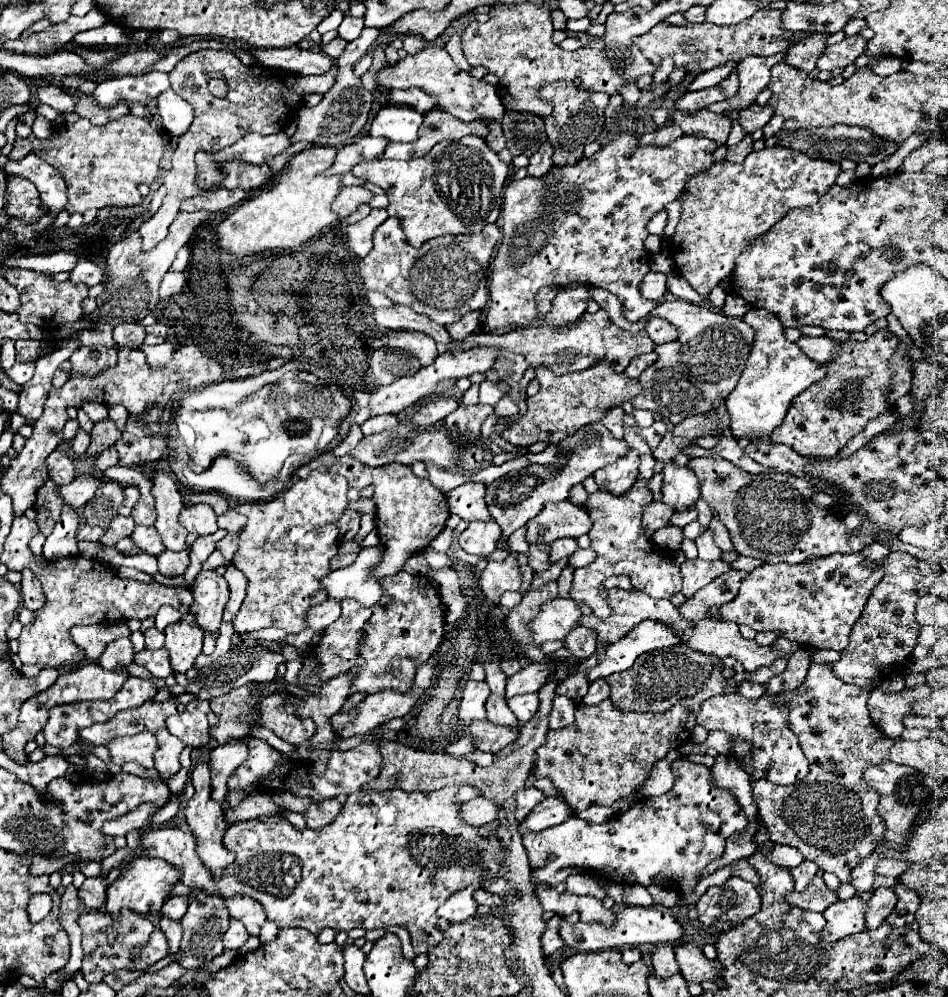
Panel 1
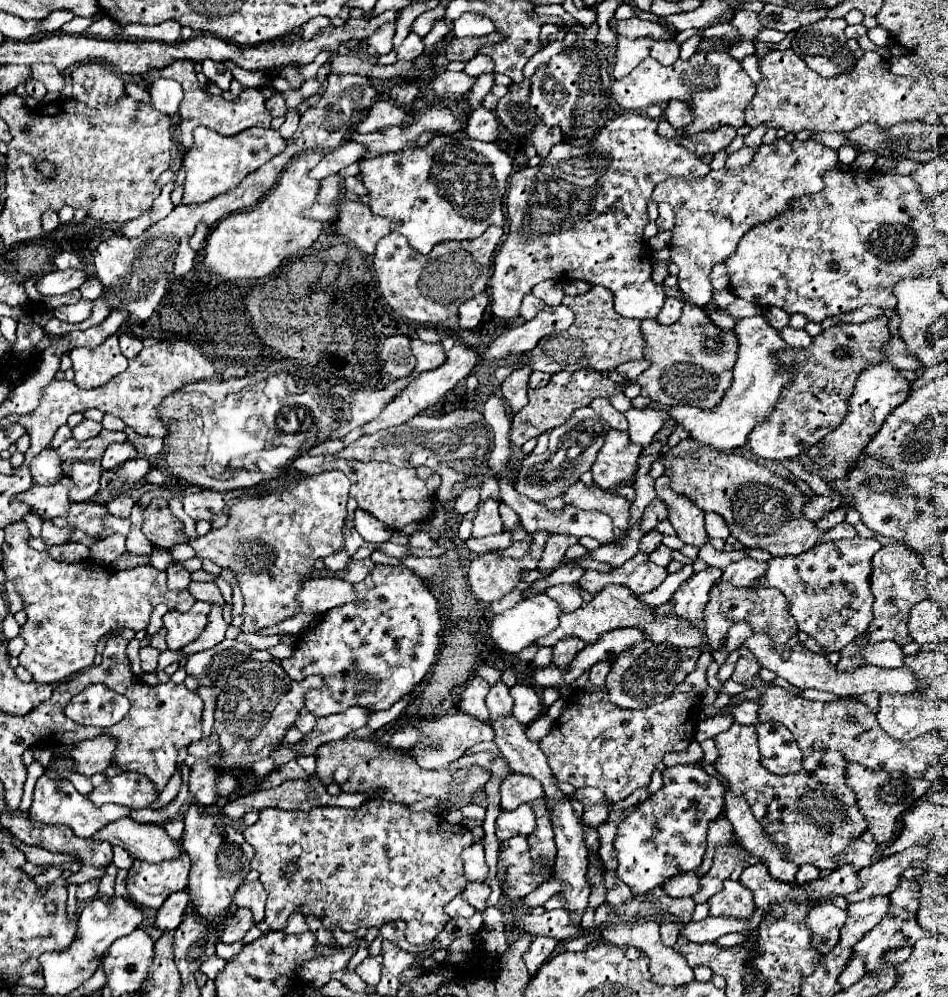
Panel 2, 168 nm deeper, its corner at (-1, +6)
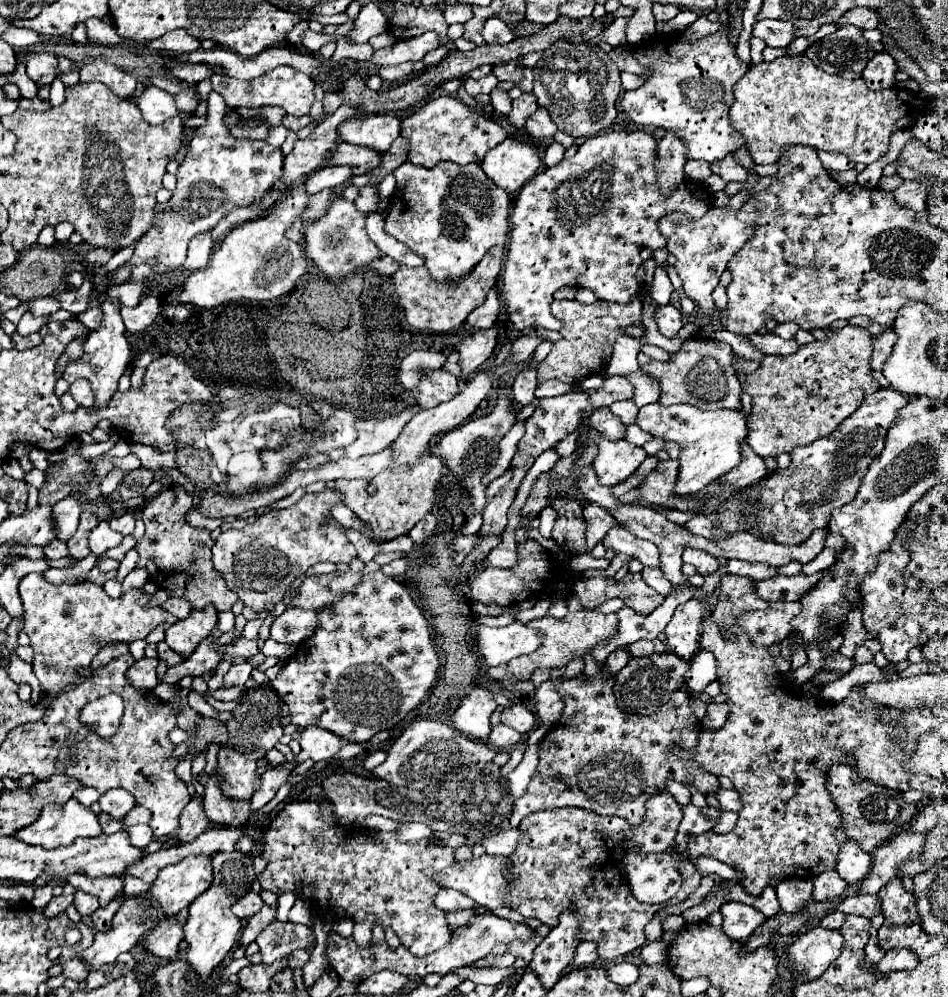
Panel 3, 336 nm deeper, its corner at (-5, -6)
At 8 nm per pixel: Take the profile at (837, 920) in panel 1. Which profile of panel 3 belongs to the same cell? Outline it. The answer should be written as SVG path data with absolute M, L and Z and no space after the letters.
M822 926L810 928L788 948L790 968L802 970L806 980L818 978L840 956L842 946L844 936L840 930L828 930Z

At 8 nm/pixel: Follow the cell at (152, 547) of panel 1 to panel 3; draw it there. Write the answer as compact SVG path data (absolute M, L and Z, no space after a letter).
M100 522L92 532L90 532L90 550L96 554L96 556L100 556L100 554L104 554L108 548L114 548L114 546L118 546L120 542L122 542L122 534L120 532L116 532L116 530L112 530L110 526L108 526L108 522Z

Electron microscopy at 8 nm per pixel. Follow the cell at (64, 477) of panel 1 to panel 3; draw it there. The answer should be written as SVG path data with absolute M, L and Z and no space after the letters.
M34 468L32 472L28 472L28 474L24 476L24 480L26 480L28 484L32 484L34 488L38 488L38 490L40 490L40 488L44 488L44 482L46 482L46 474L44 474L42 470L36 470L36 468Z

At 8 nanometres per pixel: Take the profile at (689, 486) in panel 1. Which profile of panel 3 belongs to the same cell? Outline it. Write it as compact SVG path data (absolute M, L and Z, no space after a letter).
M686 546L686 548L684 548L684 554L682 554L682 560L694 564L696 570L698 570L698 574L702 574L702 576L718 570L716 558L714 558L710 552L706 552L706 550L698 550L698 548Z

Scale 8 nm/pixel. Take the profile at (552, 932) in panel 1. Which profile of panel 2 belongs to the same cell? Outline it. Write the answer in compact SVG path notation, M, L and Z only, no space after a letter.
M540 936L540 938L532 940L532 946L524 952L524 964L526 964L528 972L530 972L530 976L534 976L536 970L550 958L550 954L556 948L556 944L558 944L556 938Z

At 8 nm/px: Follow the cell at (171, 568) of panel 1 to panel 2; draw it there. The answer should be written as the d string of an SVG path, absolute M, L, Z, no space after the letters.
M170 564L170 568L166 570L168 574L168 590L174 592L182 592L188 588L190 584L190 572L184 570L180 564Z

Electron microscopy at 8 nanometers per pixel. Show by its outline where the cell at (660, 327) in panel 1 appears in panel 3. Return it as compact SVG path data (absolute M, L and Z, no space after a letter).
M672 304L660 306L660 318L656 318L656 322L658 322L660 332L662 332L666 338L678 336L678 332L680 332L680 330L684 328L684 324L686 324L682 312L680 312L678 308L674 308Z

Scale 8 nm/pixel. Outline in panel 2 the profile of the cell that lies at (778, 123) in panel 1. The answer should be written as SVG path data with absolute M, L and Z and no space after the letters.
M758 126L758 128L754 128L746 138L744 138L744 146L748 146L748 148L752 148L754 152L760 148L760 144L762 144L762 136L766 134L766 130L768 130L768 126Z

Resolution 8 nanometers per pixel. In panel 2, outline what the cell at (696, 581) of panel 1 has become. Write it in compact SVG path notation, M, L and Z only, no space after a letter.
M708 566L706 570L694 574L688 582L684 582L670 598L672 614L692 624L702 622L704 608L708 604L708 592L720 580L720 574L720 568Z

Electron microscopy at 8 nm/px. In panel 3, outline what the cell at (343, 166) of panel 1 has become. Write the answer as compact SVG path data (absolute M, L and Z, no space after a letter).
M324 166L324 170L316 170L316 174L310 174L306 178L306 192L316 194L324 188L336 188L342 186L352 178L350 166Z

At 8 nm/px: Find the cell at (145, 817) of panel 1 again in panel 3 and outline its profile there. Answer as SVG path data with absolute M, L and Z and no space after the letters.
M70 798L66 804L54 804L54 802L46 804L42 808L38 820L32 822L30 826L18 830L16 838L24 840L32 846L42 846L42 848L50 850L50 848L58 848L58 846L70 846L76 838L94 838L100 834L104 834L104 832L102 832L102 826L100 826L96 814L90 808L82 806L78 800Z

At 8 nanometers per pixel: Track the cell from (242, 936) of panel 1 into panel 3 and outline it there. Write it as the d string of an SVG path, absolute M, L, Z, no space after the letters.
M264 906L264 910L260 910L260 914L252 916L244 930L242 930L242 938L240 938L240 946L248 946L250 942L256 940L256 936L276 918L276 908L270 908L270 906Z

